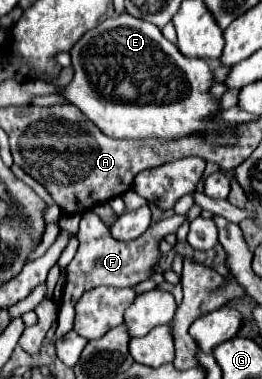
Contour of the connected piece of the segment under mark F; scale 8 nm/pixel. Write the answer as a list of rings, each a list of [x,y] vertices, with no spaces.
[[[93,211],[82,213],[77,237],[79,247],[73,262],[67,266],[69,274],[69,286],[63,292],[61,306],[59,306],[59,318],[57,318],[57,330],[55,330],[55,340],[63,338],[69,330],[73,330],[73,308],[77,300],[91,288],[97,286],[113,286],[113,288],[131,288],[137,286],[143,280],[149,280],[153,274],[153,268],[157,266],[161,252],[159,252],[159,242],[163,240],[165,234],[177,232],[177,228],[183,224],[183,216],[173,216],[173,218],[163,218],[157,222],[151,222],[147,232],[139,236],[137,240],[129,242],[115,241],[108,228],[101,221],[99,216]]]

